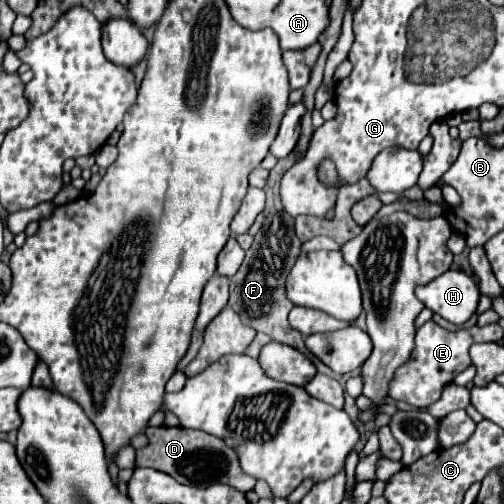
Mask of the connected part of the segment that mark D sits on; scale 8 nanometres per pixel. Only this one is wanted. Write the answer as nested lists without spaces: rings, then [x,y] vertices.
[[[150,427],[146,437],[148,445],[136,451],[136,467],[158,469],[190,487],[202,487],[202,481],[222,481],[238,491],[250,491],[256,485],[256,479],[242,471],[236,451],[214,435],[184,427]]]

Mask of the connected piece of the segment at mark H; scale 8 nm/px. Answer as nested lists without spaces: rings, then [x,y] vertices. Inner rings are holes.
[[[446,271],[428,287],[418,287],[418,299],[446,321],[462,325],[476,313],[480,291],[470,275]]]

